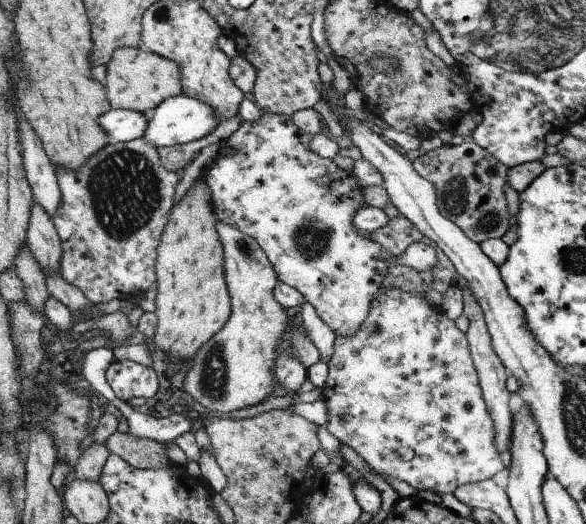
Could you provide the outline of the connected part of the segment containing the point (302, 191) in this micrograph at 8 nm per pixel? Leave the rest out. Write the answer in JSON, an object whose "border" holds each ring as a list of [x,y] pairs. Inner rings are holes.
{"border":[[[260,110],[260,119],[258,121],[242,120],[238,129],[226,139],[219,141],[218,154],[212,165],[203,173],[203,178],[211,189],[211,203],[213,210],[217,214],[218,221],[240,230],[246,235],[252,236],[262,248],[273,265],[277,278],[286,285],[296,288],[300,293],[305,295],[305,298],[310,302],[318,315],[327,323],[328,328],[332,329],[336,336],[347,336],[353,334],[366,319],[371,301],[375,298],[375,294],[381,289],[381,283],[385,275],[389,272],[390,266],[408,266],[419,272],[425,272],[432,269],[437,264],[437,253],[433,247],[426,245],[424,242],[416,242],[409,245],[406,251],[401,256],[393,256],[386,248],[383,248],[380,243],[375,242],[372,238],[364,237],[360,234],[360,230],[354,225],[353,217],[355,213],[368,205],[363,194],[364,185],[357,178],[357,175],[351,171],[346,171],[333,161],[332,158],[324,158],[317,155],[310,149],[310,140],[313,134],[302,131],[291,117],[266,112]]]}

